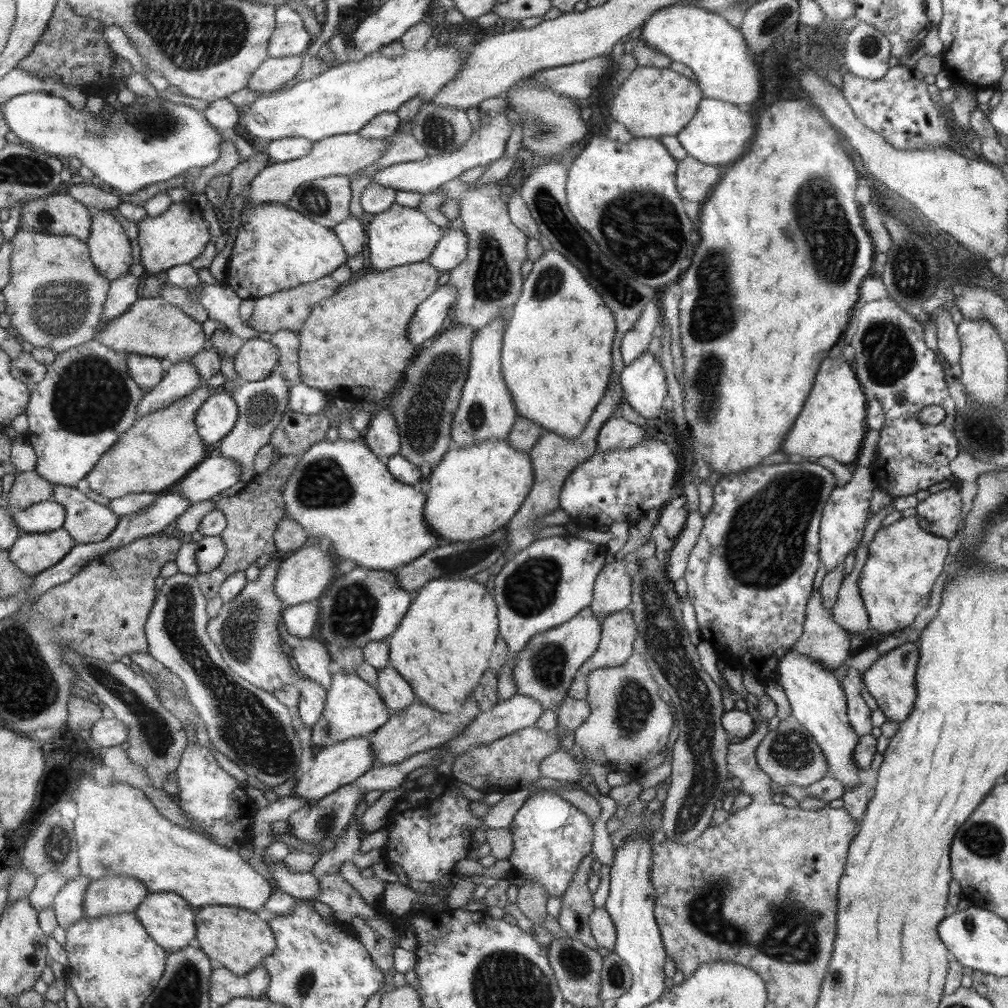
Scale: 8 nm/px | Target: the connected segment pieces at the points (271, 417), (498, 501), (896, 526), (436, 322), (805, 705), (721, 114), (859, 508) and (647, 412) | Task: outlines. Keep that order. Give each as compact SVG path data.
M272 372L265 380L241 381L232 392L239 415L232 430L221 440L218 453L235 460L241 466L239 480L242 482L251 481L257 474L254 471L254 458L258 450L270 442L273 430L278 426L283 412L288 409L290 385L282 375Z
M479 440L470 446L453 445L432 466L430 490L423 515L427 526L443 543L470 542L502 528L518 512L534 484L528 452L509 446L507 440Z
M902 517L893 524L881 526L875 533L868 546L868 558L858 577L858 586L868 612L869 626L878 631L881 637L910 627L916 616L922 612L922 608L928 604L932 586L944 570L944 562L948 556L948 541L949 539L920 528L914 517Z
M451 284L440 285L424 302L421 302L410 319L407 338L421 347L428 338L436 337L446 320L451 317L456 300L456 289Z
M791 649L779 660L775 680L784 688L792 708L792 717L814 737L825 754L829 770L834 772L835 779L843 784L845 791L864 783L860 779L863 770L852 760L860 737L847 718L844 687L833 671L816 664L808 656L798 656Z
M704 97L698 104L698 111L694 118L678 132L677 138L682 148L686 149L687 156L708 165L720 166L736 160L744 154L744 146L750 146L754 136L754 122L746 110L739 105L734 105L722 100Z
M858 466L856 470L852 472L852 478L845 485L842 485L842 488L837 486L830 493L829 499L825 502L819 526L819 559L822 561L822 564L826 566L827 572L831 568L834 568L834 565L842 563L846 556L848 556L848 553L861 543L862 533L868 522L870 500L875 488L877 488L877 486L874 482L871 467Z
M648 351L643 352L632 364L626 365L619 376L624 391L623 400L645 419L654 418L663 413L662 404L667 396L666 376L662 365Z

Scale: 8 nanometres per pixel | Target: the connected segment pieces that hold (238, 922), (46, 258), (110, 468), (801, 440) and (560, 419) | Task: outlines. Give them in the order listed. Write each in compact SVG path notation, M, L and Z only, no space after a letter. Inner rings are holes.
M206 905L199 907L195 915L196 940L200 948L216 965L244 976L258 967L265 956L270 956L276 948L276 939L270 925L251 910L228 906Z
M20 225L17 228L16 235L11 239L12 257L10 257L10 282L1 290L4 295L3 309L10 316L10 331L11 334L19 339L21 342L30 342L32 346L38 348L51 348L55 354L62 354L69 348L77 347L79 344L84 344L89 340L97 338L99 324L101 322L101 316L104 310L104 303L107 299L107 292L109 289L109 280L100 276L100 273L96 270L94 263L89 256L89 250L86 243L74 238L74 236L50 236L50 234L42 234L43 232L33 231L30 227Z
M208 386L207 387L198 387L188 396L184 396L183 398L179 398L178 400L171 403L170 406L166 408L158 409L152 413L148 413L146 416L142 416L135 420L134 426L130 427L124 434L120 435L119 440L114 443L113 447L110 447L108 451L104 452L104 454L98 459L98 462L94 465L94 468L85 475L85 479L89 482L88 486L90 486L91 490L94 490L98 494L102 496L106 496L106 498L120 498L128 493L142 493L142 492L160 492L164 490L164 488L168 488L169 486L174 487L178 484L181 478L184 478L199 462L202 462L204 459L204 454L206 454L206 450L208 446L202 442L201 436L197 433L196 425L194 424L194 417L196 411L202 403L212 394Z
M842 356L834 360L830 358L824 360L798 420L794 422L792 430L788 432L781 444L781 451L798 459L805 459L808 456L816 458L831 456L842 464L854 462L868 431L867 404L863 390L853 365Z
M548 250L533 261L533 269L524 279L521 295L508 317L501 348L504 382L510 390L517 416L523 416L542 428L564 438L576 438L611 382L613 358L611 348L617 334L613 312L586 277L565 256Z

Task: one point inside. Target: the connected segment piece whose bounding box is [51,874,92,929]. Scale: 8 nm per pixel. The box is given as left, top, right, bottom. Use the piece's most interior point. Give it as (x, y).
(68, 905)

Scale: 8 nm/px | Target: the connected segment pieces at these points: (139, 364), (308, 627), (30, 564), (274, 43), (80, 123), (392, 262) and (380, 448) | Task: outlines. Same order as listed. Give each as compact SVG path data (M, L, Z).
M127 353L125 359L129 375L144 392L150 392L160 383L167 367L164 360L154 356Z
M316 602L294 604L286 607L282 620L287 631L296 638L315 636L320 622L320 609Z
M67 530L24 532L9 548L10 560L28 576L33 576L60 562L73 548L75 540Z
M290 6L275 9L275 29L269 38L267 54L270 57L302 55L314 38L306 30L302 17Z
M27 92L13 96L9 102L4 103L4 117L8 128L21 140L21 144L32 144L31 148L65 161L70 156L75 156L101 183L109 184L125 194L171 180L184 172L210 166L222 154L220 148L223 139L220 137L220 131L204 119L202 112L188 105L175 104L162 97L154 101L148 99L146 104L142 105L137 101L130 105L114 105L115 110L110 113L110 119L104 121L102 114L93 116L86 108L82 111L76 110L64 98L46 92Z
M396 202L388 210L368 217L366 221L370 252L368 260L375 270L386 270L427 260L444 233L418 208L404 207Z
M383 403L372 416L361 440L376 456L394 456L401 447L398 427L389 405Z

